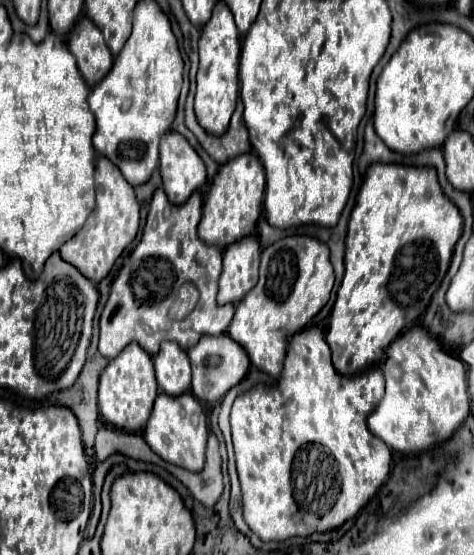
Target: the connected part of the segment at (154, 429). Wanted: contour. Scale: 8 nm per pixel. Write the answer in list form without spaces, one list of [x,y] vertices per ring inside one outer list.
[[[160,393],[154,401],[152,415],[144,427],[144,439],[168,463],[186,467],[188,471],[202,471],[208,439],[208,419],[202,403],[192,393],[182,393],[178,397]]]

